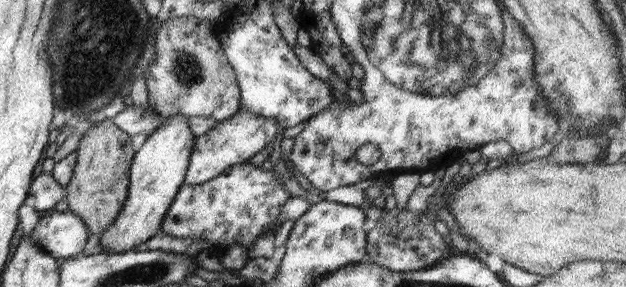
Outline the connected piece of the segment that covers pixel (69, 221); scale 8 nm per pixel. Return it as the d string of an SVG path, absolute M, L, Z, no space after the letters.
M71 210L44 214L29 233L39 248L57 259L81 255L89 236L85 222Z

